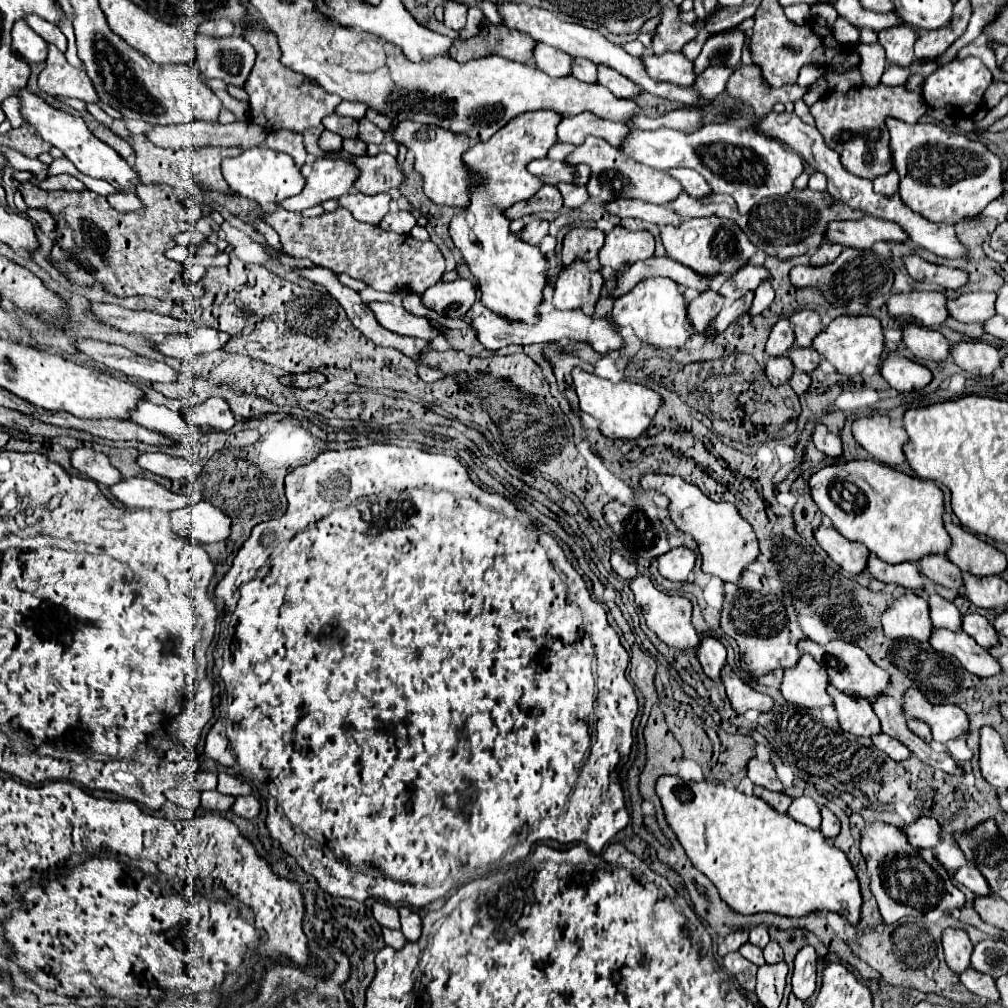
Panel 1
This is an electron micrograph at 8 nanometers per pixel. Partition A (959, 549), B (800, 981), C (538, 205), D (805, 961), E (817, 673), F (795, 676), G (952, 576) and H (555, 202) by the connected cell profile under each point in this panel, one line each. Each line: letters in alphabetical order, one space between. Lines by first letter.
A
B D
C H
E F
G

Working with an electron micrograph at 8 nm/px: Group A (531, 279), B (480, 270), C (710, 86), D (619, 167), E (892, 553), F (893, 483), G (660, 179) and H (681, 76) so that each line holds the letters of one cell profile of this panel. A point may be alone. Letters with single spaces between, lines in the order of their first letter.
A B
C
D G
E F
H

